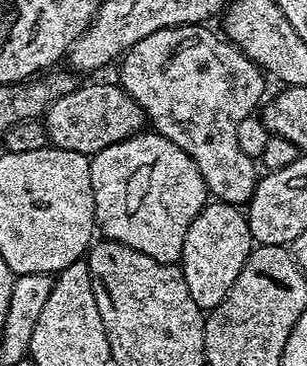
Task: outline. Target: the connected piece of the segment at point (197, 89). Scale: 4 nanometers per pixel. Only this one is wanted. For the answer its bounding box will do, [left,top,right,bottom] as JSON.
[120,24,268,208]

